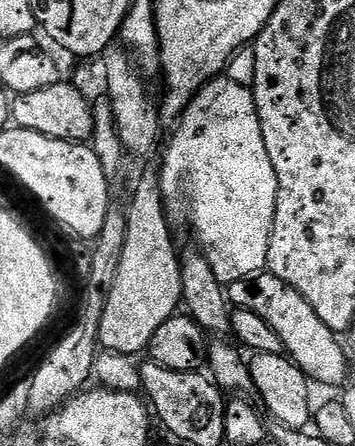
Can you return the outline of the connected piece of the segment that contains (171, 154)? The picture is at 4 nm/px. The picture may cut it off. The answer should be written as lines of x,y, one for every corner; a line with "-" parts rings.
227,76
212,79
212,138
176,138
164,154
160,166
160,188
169,203
181,202
188,209
188,222
196,233
199,249
207,256
214,274
228,285
251,274
259,274
268,265
268,249
278,200
278,176
262,140
262,128
251,89

